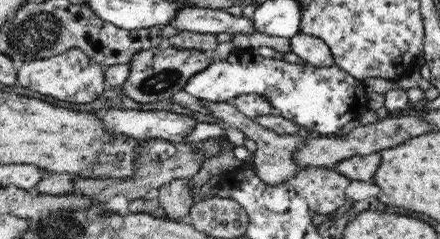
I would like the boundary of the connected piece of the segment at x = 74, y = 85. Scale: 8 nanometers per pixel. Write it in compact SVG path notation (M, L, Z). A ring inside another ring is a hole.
M72 48L62 54L52 56L52 58L31 60L22 64L17 69L17 80L20 86L40 92L44 96L52 96L58 100L66 102L76 102L76 104L86 104L96 100L104 90L104 67L90 59L82 50Z

